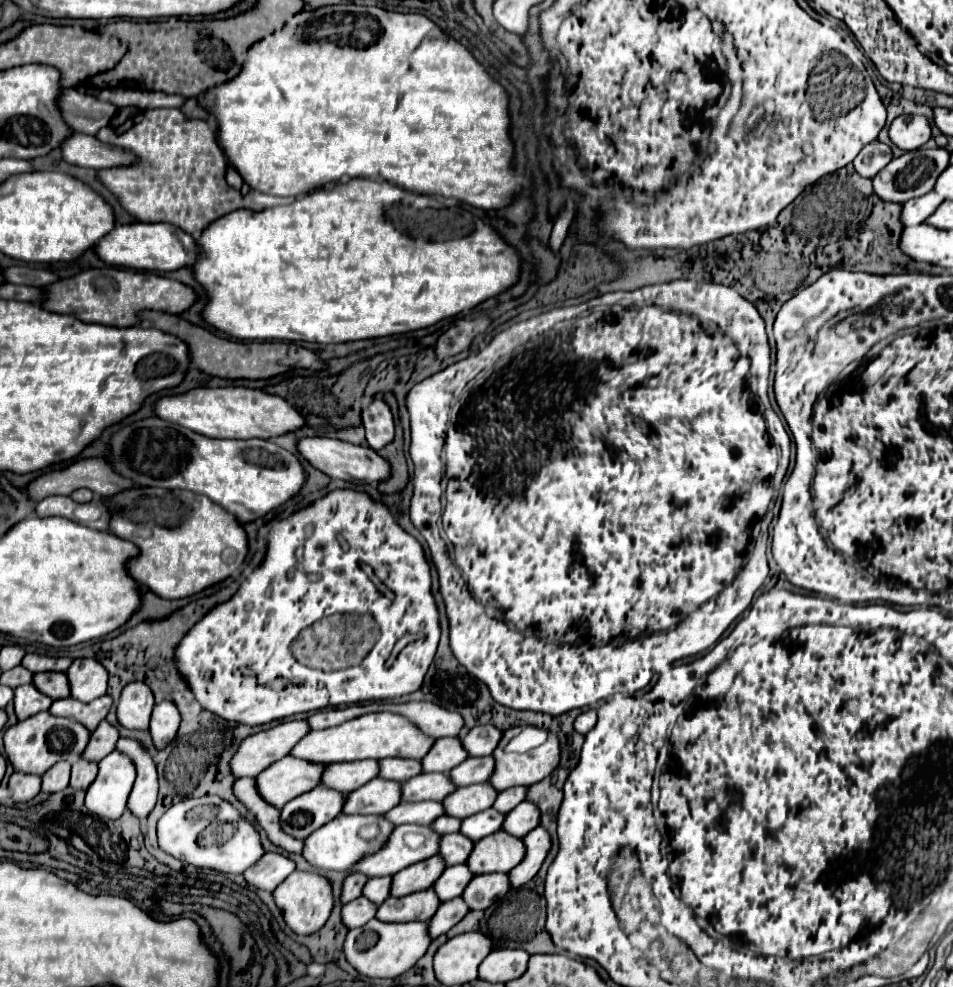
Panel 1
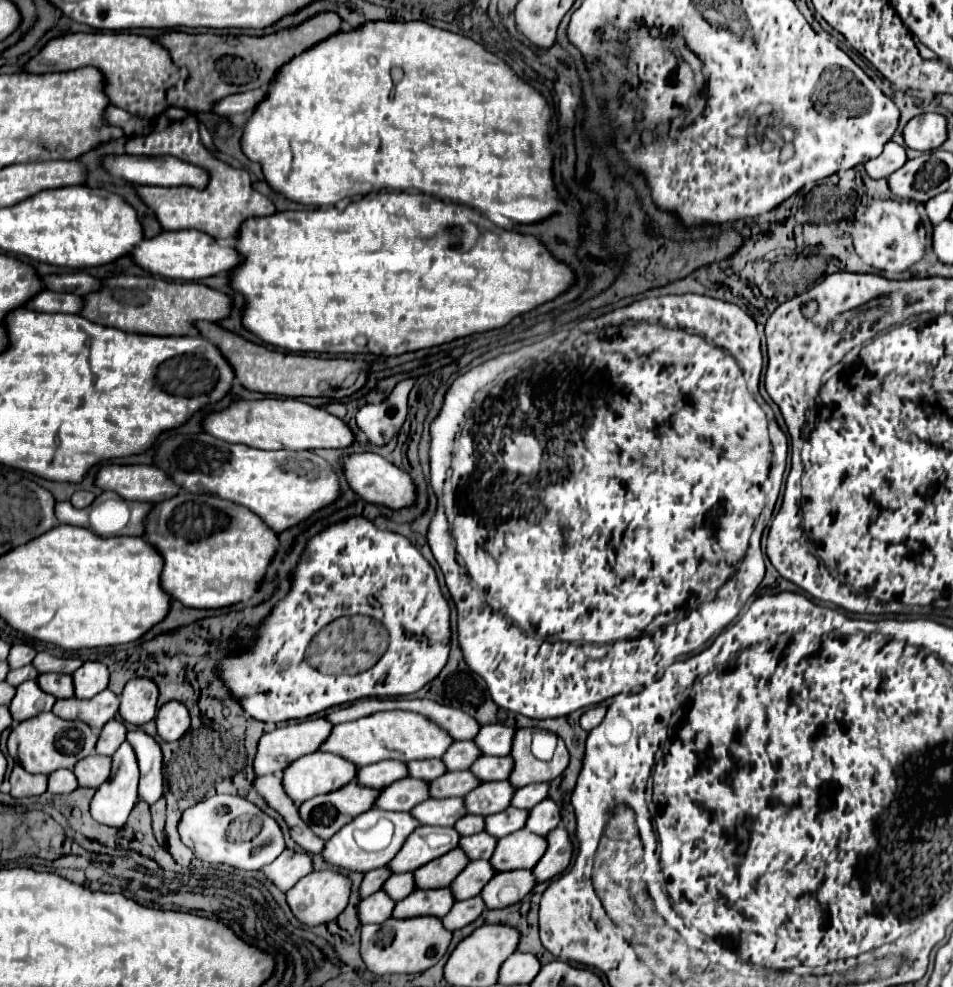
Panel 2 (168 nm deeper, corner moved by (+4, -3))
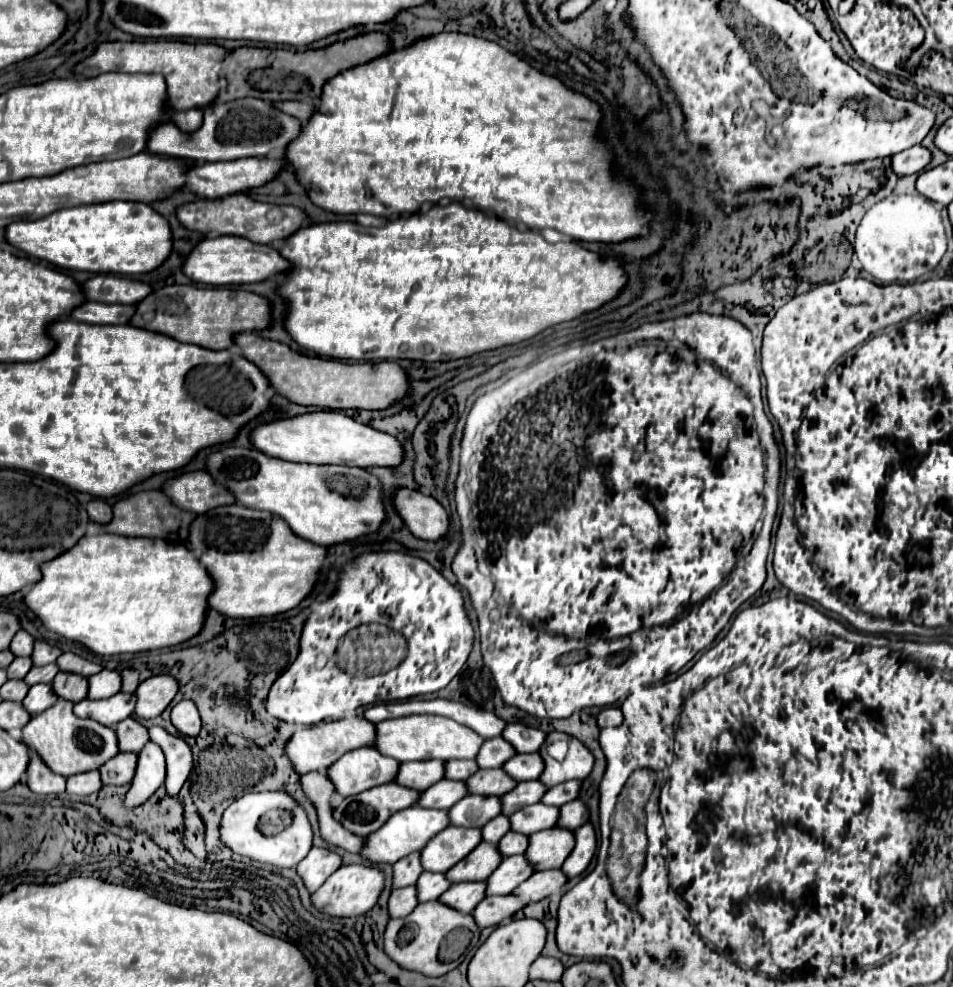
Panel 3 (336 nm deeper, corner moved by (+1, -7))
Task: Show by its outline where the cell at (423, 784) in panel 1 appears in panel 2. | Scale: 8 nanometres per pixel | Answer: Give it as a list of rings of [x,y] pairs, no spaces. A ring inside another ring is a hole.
[[[450,771],[440,779],[430,781],[430,797],[432,799],[448,799],[462,797],[472,791],[480,781],[470,771]]]

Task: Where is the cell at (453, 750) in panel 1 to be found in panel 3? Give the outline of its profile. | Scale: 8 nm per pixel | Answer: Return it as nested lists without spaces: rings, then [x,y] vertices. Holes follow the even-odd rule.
[[[503,737],[487,739],[477,755],[477,763],[481,769],[491,769],[491,767],[503,767],[511,757],[515,757],[517,751],[507,743]]]

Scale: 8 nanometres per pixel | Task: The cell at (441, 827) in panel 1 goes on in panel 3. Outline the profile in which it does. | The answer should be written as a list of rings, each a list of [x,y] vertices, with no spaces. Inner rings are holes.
[[[499,815],[495,819],[491,819],[485,827],[483,827],[483,841],[487,843],[499,843],[499,839],[511,831],[511,821],[509,815]]]

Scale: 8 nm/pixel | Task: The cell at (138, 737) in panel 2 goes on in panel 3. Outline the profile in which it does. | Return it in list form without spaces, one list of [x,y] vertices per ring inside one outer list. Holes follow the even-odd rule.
[[[151,727],[149,735],[151,741],[161,745],[167,759],[167,779],[165,779],[167,793],[177,795],[195,767],[191,745],[183,737],[167,733],[163,727]]]

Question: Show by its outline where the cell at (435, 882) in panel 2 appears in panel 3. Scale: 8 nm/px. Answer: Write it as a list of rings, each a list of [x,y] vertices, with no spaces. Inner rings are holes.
[[[479,843],[479,847],[471,851],[471,855],[467,855],[461,863],[447,871],[447,879],[451,879],[453,883],[485,881],[487,875],[491,875],[491,871],[495,871],[495,867],[499,867],[501,861],[503,857],[499,855],[497,845]]]

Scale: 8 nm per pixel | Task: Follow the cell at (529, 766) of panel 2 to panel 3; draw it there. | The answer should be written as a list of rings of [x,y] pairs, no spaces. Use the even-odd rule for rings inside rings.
[[[557,731],[549,733],[549,737],[547,737],[547,741],[559,741],[559,739],[569,743],[569,753],[563,761],[555,761],[547,753],[543,753],[545,771],[539,777],[539,781],[545,783],[547,787],[555,787],[555,785],[571,781],[571,779],[585,779],[595,765],[595,757],[591,757],[591,751],[587,751],[587,747],[583,747],[583,743],[579,743],[579,739],[575,739],[567,733],[557,733]]]

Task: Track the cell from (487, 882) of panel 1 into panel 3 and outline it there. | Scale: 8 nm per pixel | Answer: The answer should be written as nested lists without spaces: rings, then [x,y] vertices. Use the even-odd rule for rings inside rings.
[[[549,869],[549,871],[535,871],[525,883],[521,883],[513,893],[521,895],[529,901],[541,901],[549,897],[551,893],[559,891],[567,883],[567,875],[563,875],[561,869]]]

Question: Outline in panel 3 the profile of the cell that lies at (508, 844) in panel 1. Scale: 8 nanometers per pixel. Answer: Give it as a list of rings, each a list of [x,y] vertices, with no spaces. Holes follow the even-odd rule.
[[[553,827],[531,835],[525,855],[539,871],[559,869],[563,865],[563,859],[567,859],[571,853],[571,847],[575,847],[573,831],[565,827]]]

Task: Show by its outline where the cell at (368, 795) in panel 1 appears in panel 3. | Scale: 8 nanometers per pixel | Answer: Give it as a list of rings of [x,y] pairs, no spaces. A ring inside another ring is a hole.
[[[443,779],[439,783],[435,783],[433,787],[429,787],[421,799],[419,805],[421,807],[429,807],[429,809],[449,809],[453,807],[459,799],[467,797],[467,783],[465,781],[451,781],[451,779]]]

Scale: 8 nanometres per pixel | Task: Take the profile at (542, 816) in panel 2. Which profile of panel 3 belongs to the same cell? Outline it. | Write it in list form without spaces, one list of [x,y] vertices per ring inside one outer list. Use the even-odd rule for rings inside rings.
[[[571,801],[567,805],[561,807],[561,817],[559,817],[559,827],[569,827],[569,829],[575,829],[575,827],[581,827],[583,823],[587,823],[589,819],[589,809],[583,801]]]

